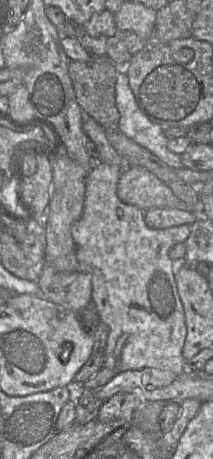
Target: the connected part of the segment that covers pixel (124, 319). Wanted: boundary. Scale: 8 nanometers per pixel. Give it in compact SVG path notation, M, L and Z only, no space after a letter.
M95 162L85 179L82 216L71 228L79 272L91 277L92 301L100 322L108 327L104 366L118 372L156 368L180 374L186 371L182 350L187 329L174 278L178 263L169 257L169 250L175 244L186 241L191 225L150 229L145 223L144 212L136 206L123 203L117 196L117 184L123 172L120 166Z

